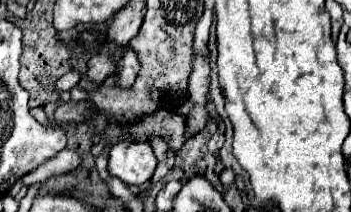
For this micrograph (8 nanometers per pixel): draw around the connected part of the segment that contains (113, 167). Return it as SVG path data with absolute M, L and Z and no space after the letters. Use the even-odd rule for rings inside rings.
M119 141L109 151L107 171L125 185L143 185L157 167L155 153L145 141Z

